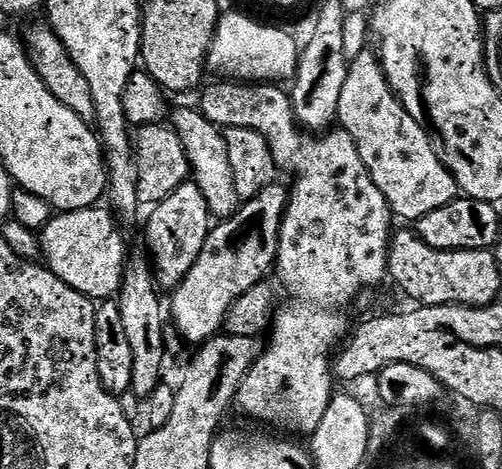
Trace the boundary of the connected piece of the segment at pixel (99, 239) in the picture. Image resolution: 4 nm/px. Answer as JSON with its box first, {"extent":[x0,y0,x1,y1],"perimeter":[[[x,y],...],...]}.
{"extent":[41,207,124,302],"perimeter":[[[106,207],[60,212],[41,230],[41,256],[61,282],[91,302],[107,302],[118,293],[124,277],[123,236],[120,225]]]}

